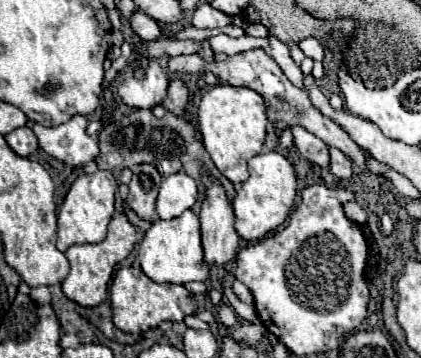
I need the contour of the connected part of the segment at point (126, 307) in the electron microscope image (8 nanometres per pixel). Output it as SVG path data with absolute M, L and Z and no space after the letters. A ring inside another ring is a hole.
M120 267L116 271L110 285L110 299L114 325L124 333L144 333L158 327L160 321L182 321L186 315L194 315L198 311L198 301L190 291L186 291L186 287L172 283L158 285L148 279L142 269L134 267Z

